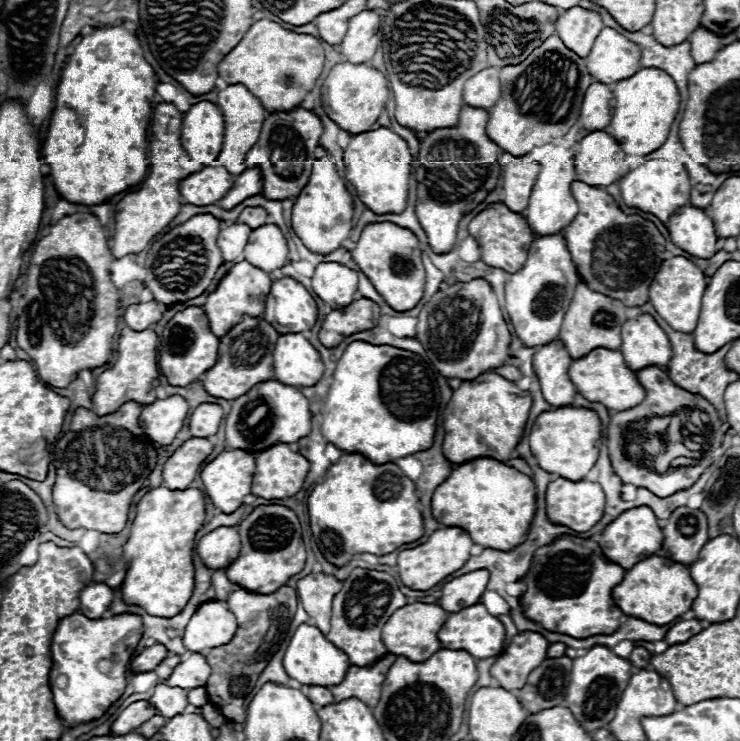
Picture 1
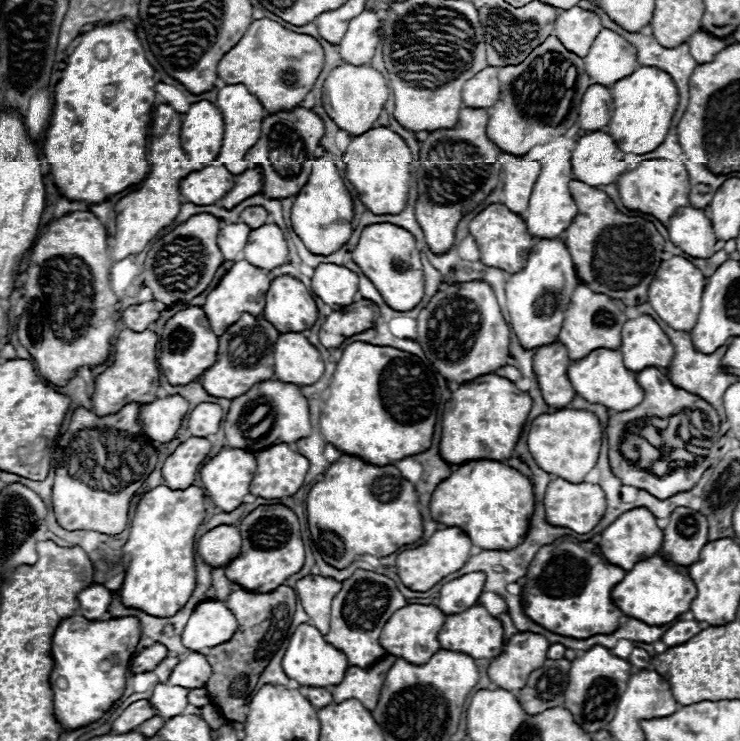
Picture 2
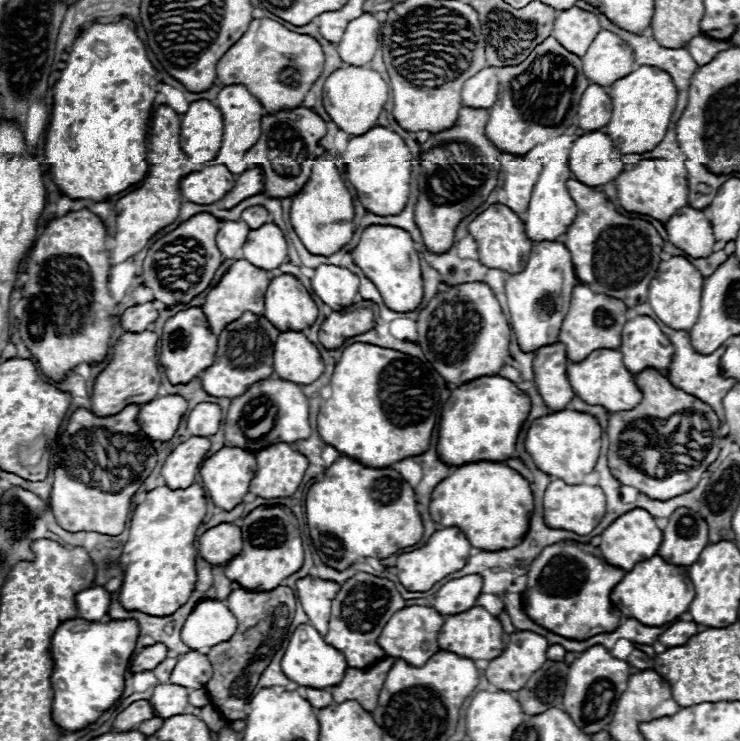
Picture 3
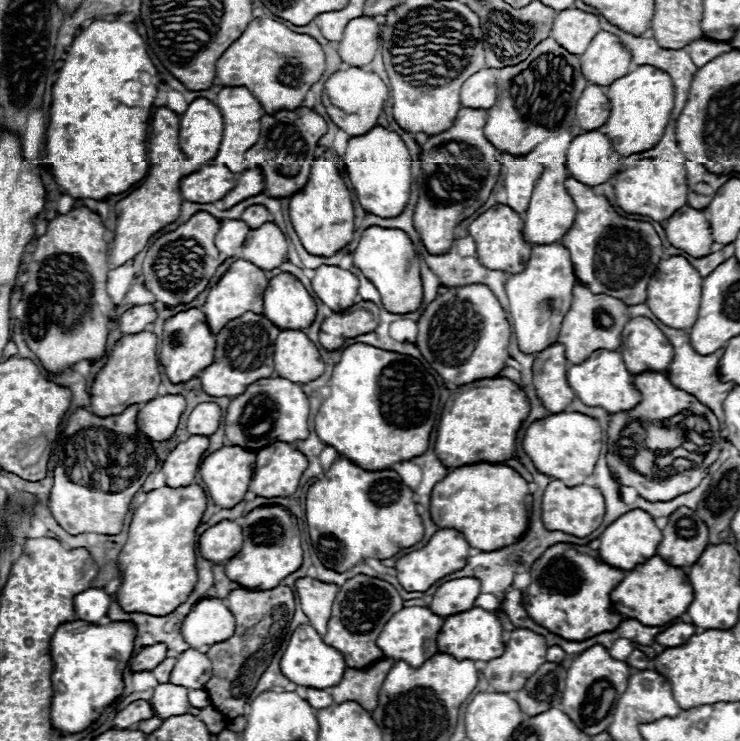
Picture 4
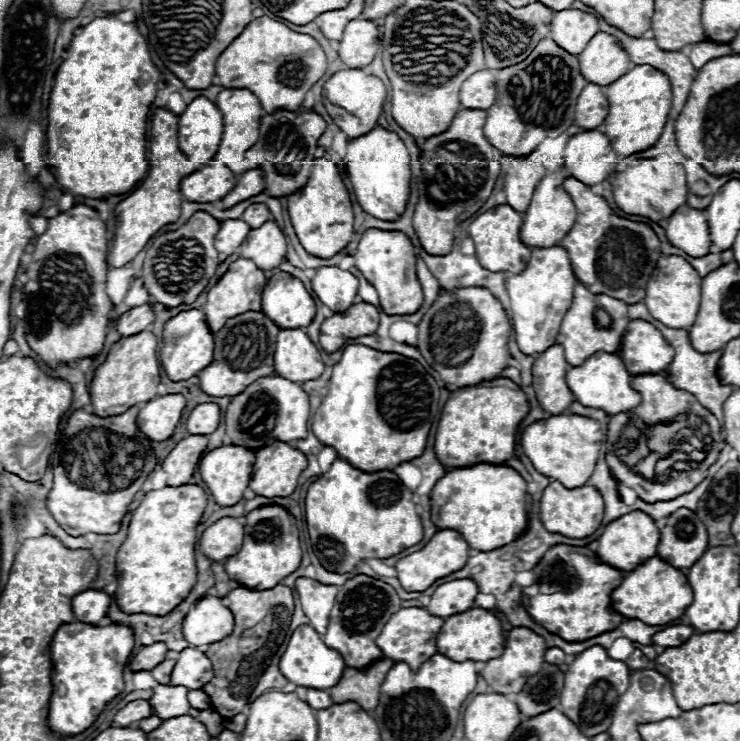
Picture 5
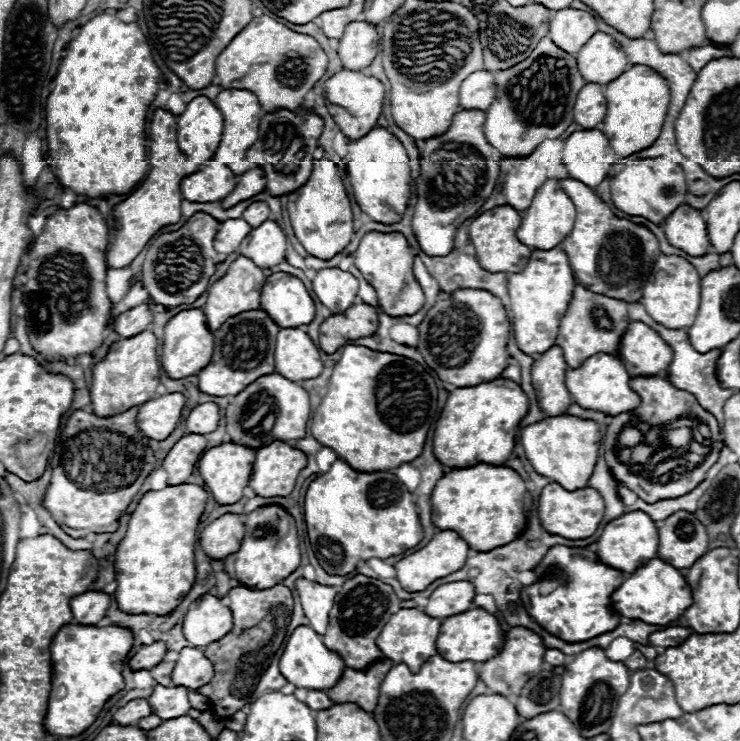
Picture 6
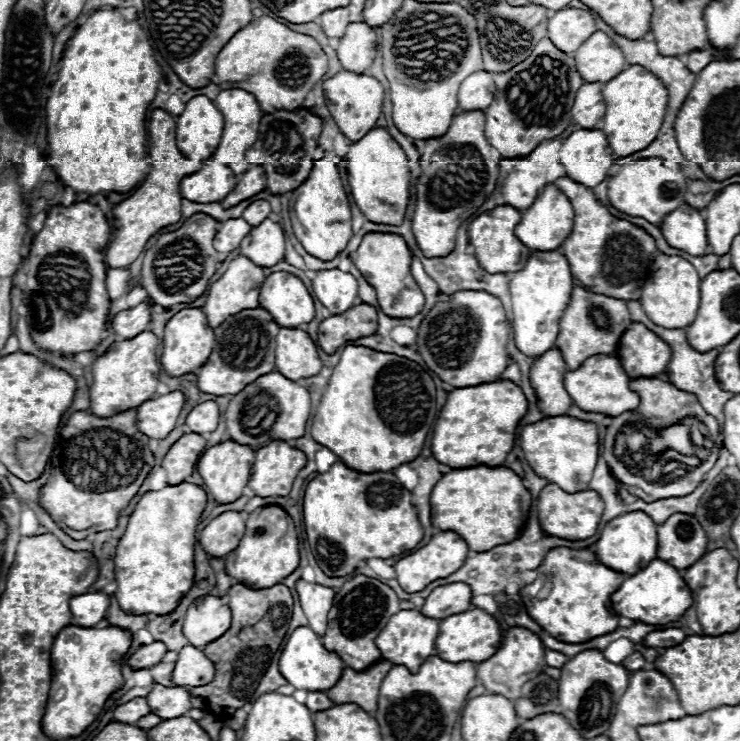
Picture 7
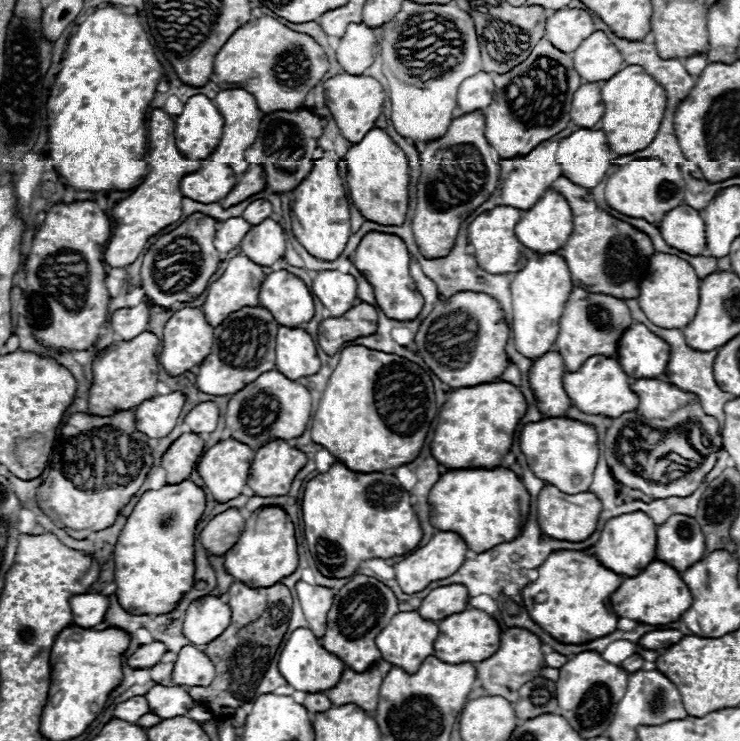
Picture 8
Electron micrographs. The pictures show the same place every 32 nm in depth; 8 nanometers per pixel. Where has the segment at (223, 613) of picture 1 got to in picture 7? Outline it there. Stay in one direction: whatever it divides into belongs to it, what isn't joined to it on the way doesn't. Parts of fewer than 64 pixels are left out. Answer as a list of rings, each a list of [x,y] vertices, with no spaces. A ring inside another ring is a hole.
[[[216,596],[194,600],[184,618],[184,636],[192,646],[206,646],[218,640],[232,626],[232,614]]]

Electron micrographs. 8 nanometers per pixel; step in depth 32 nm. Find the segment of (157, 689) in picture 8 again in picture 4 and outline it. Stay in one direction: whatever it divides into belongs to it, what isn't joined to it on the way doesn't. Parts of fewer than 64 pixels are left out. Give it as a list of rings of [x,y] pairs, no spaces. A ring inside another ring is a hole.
[[[158,684],[154,688],[154,696],[150,698],[154,706],[154,714],[158,718],[170,718],[178,714],[186,714],[188,710],[188,688],[174,686],[174,684]]]

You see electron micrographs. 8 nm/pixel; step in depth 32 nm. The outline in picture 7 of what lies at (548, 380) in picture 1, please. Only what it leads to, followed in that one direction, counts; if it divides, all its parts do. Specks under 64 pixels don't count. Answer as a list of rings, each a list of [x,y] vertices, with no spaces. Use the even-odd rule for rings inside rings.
[[[550,348],[538,356],[530,368],[530,384],[538,396],[538,408],[546,416],[562,416],[572,406],[572,398],[564,388],[568,366],[558,348]]]

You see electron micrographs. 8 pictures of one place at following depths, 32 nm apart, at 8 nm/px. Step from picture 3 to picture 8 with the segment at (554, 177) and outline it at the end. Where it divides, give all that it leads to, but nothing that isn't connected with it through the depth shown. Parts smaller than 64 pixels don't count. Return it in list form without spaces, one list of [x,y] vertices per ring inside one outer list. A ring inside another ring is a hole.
[[[548,188],[538,202],[526,210],[516,226],[516,238],[530,250],[560,250],[572,234],[572,210],[562,194]]]

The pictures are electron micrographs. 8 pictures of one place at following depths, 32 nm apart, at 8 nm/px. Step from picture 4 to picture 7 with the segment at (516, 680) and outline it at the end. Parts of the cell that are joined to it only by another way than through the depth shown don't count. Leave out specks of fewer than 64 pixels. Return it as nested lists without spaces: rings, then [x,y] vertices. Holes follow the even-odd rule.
[[[510,628],[502,636],[502,650],[494,654],[494,658],[488,658],[486,662],[478,664],[478,680],[488,688],[490,694],[502,694],[506,698],[516,698],[520,694],[520,688],[530,678],[538,676],[544,670],[544,644],[542,640],[526,630],[526,628]]]

